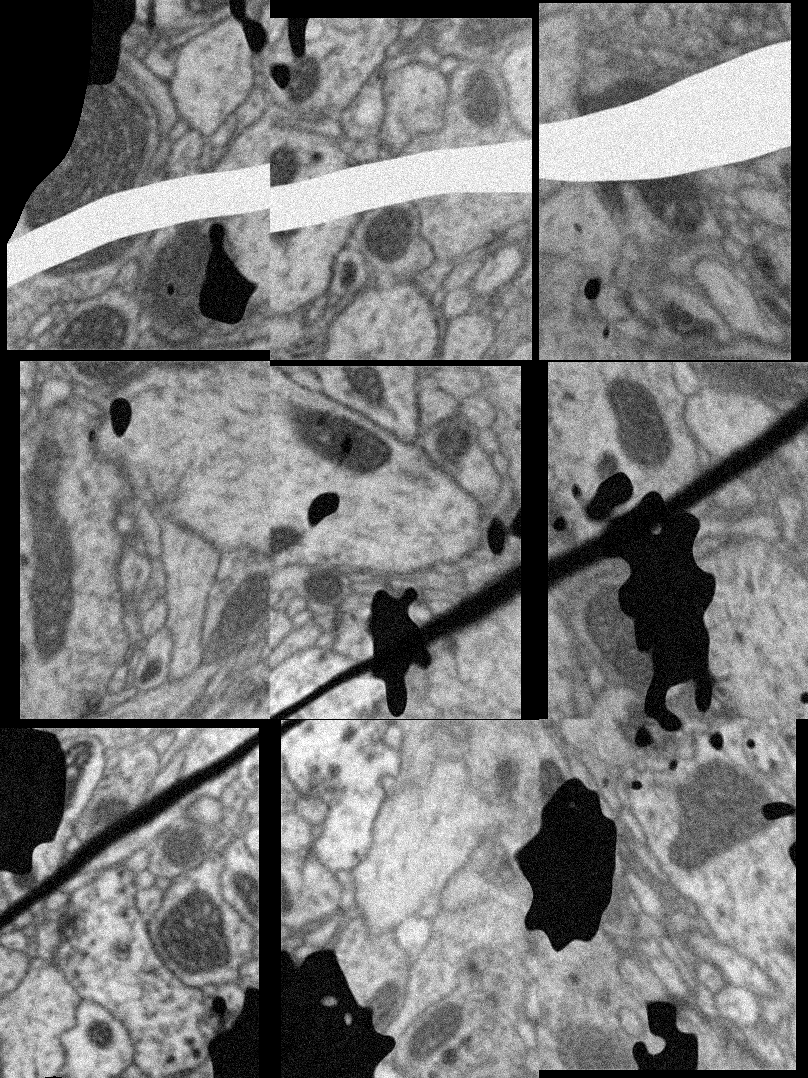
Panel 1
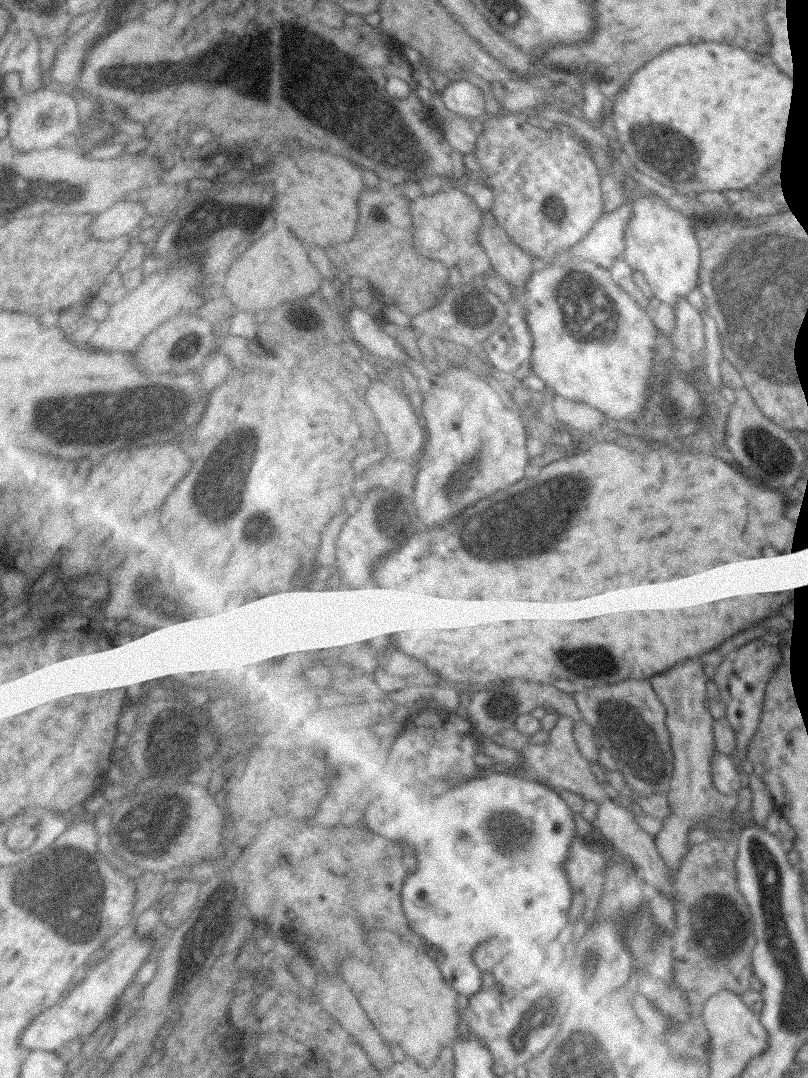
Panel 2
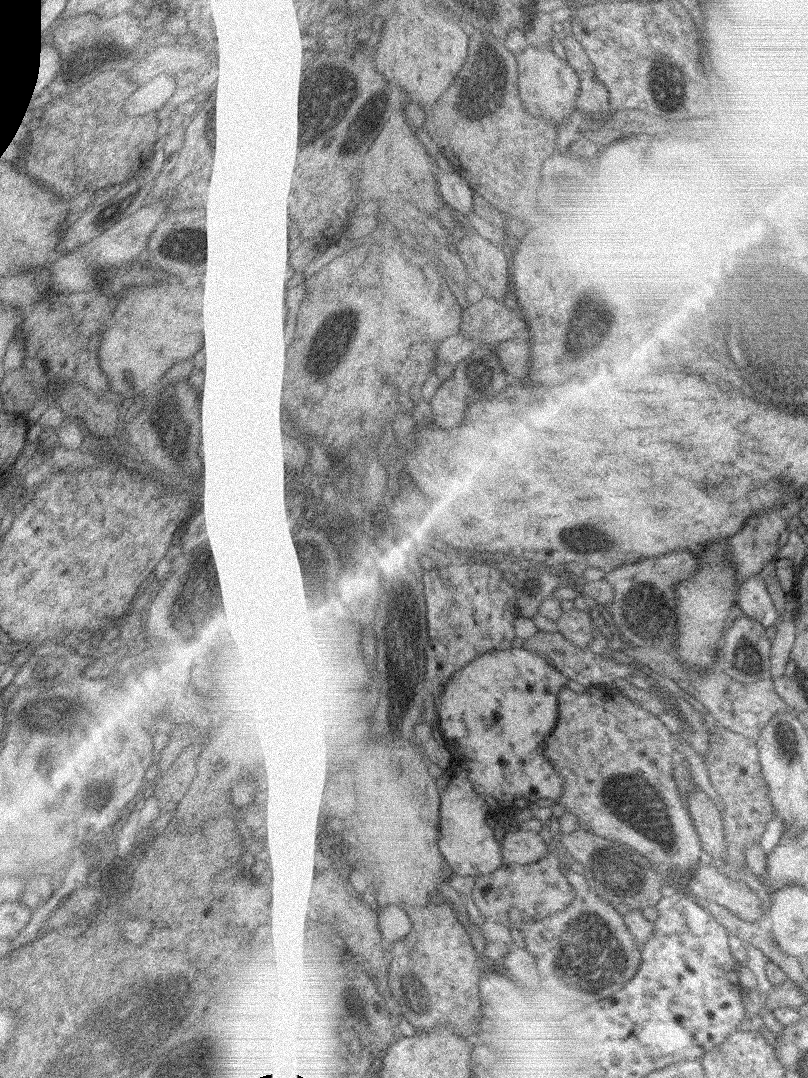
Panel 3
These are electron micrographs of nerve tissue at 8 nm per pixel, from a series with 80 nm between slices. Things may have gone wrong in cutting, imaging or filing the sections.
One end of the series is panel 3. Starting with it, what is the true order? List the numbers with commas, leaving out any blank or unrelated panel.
3, 1, 2

